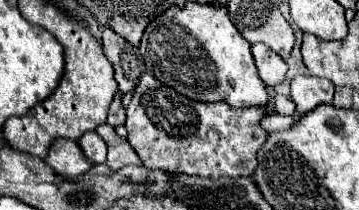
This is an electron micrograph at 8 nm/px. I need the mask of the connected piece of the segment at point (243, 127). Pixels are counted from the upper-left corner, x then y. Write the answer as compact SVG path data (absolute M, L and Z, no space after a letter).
M144 72L134 88L130 106L126 110L126 140L140 156L144 168L164 170L164 172L180 172L190 176L208 176L208 178L238 178L250 176L258 164L256 152L266 142L266 132L260 128L260 118L264 116L264 108L230 108L226 102L204 104L194 102L182 94L176 94L172 88L166 88L158 82L150 72Z

